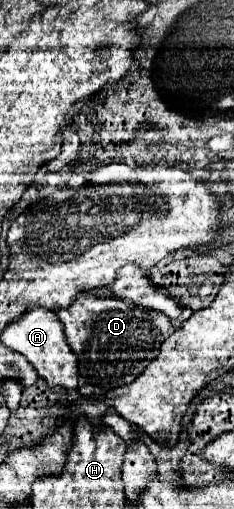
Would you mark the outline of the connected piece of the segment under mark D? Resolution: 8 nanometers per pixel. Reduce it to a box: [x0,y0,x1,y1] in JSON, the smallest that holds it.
[56,292,172,390]

